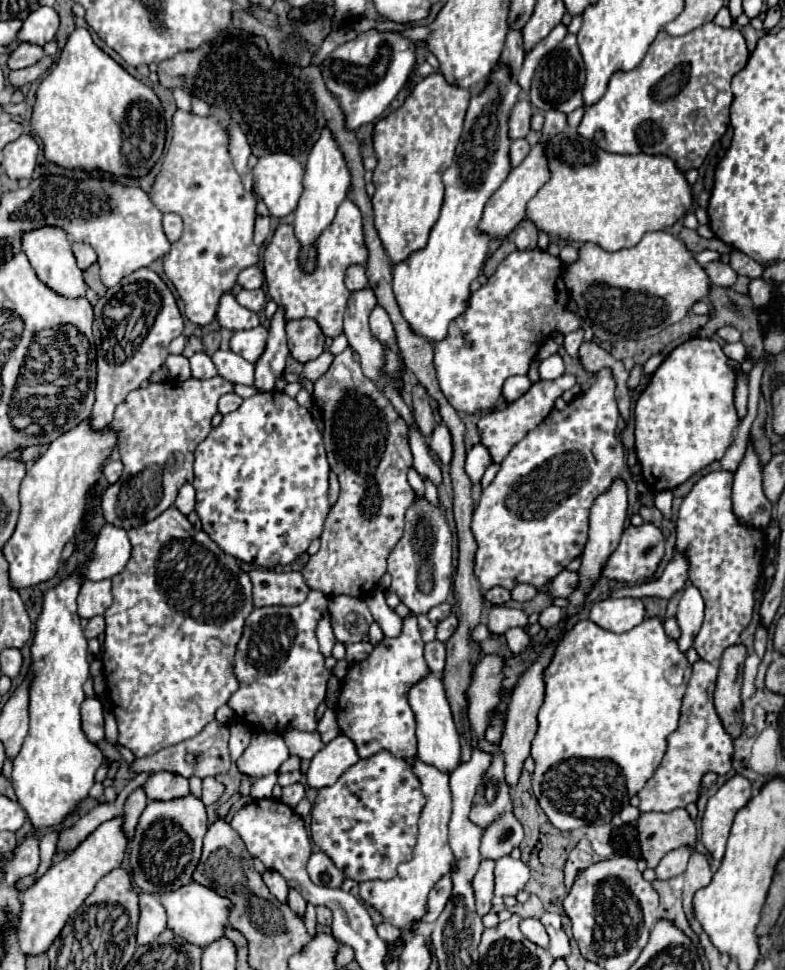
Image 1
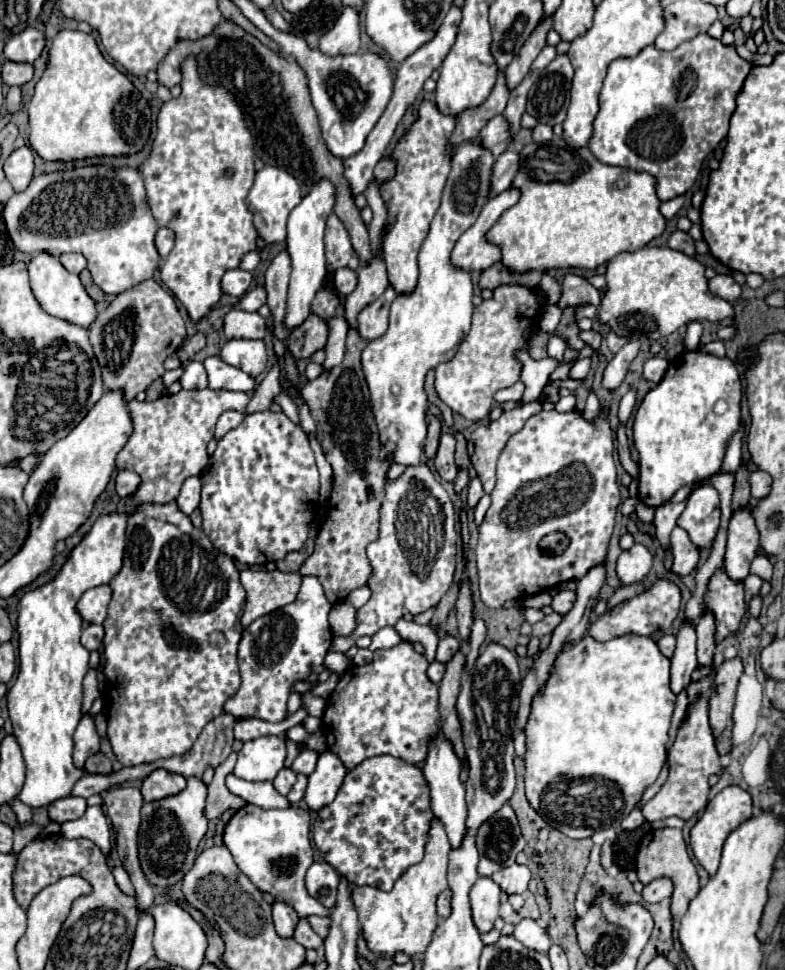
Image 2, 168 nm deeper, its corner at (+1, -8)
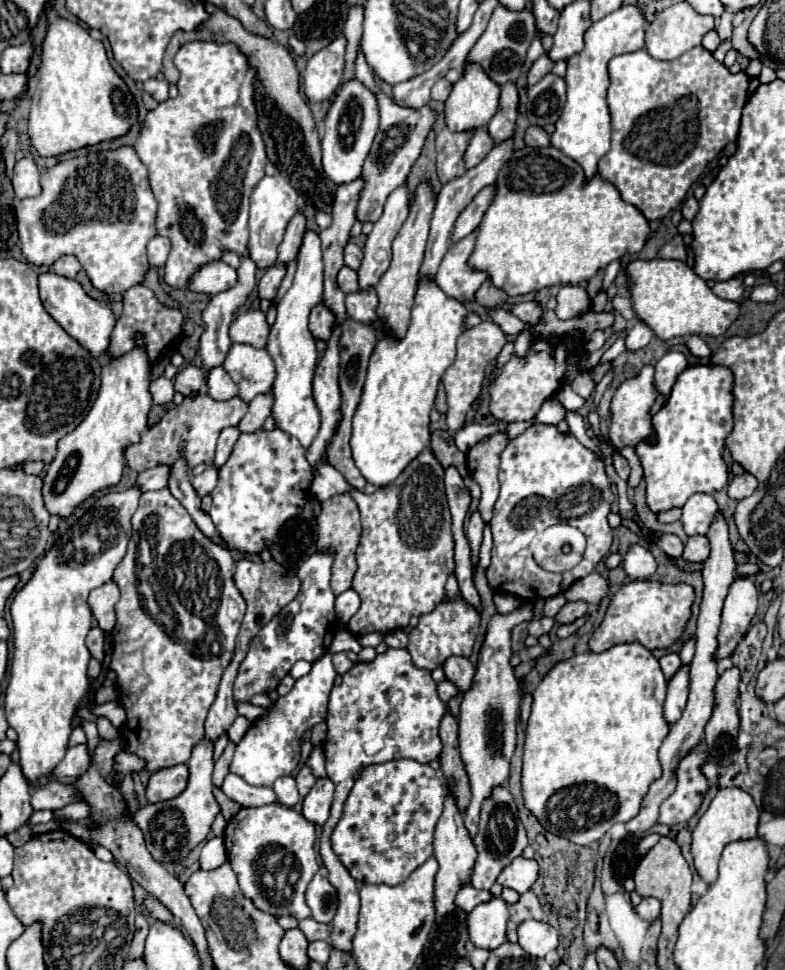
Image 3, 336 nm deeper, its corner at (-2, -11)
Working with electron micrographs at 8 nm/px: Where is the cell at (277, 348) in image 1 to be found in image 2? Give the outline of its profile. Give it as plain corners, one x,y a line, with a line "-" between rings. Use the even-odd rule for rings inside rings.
284,248
280,254
274,256
266,270
266,292
268,292
268,306
276,322
274,334
284,340
286,330
284,330
284,310
286,310
286,292
288,292
288,280
290,280
290,256
288,250

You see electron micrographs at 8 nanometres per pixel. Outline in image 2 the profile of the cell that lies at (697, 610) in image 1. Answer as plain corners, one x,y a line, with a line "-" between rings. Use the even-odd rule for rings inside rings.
682,624
670,668
670,688
674,694
680,694
690,684
690,676
696,666
696,632
692,624

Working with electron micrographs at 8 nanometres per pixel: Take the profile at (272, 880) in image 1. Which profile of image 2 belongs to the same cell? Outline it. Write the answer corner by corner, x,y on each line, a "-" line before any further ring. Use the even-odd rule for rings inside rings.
274,902
272,916
274,916
276,934
280,938
292,938
292,932
296,930
296,920
300,920
300,916
296,914
296,910
292,906
288,906
288,904

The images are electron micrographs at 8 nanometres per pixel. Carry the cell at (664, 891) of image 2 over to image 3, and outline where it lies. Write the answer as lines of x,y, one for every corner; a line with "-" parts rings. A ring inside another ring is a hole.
647,897
637,905
637,913
645,919
645,921
653,921
659,917
661,913
661,901
655,897

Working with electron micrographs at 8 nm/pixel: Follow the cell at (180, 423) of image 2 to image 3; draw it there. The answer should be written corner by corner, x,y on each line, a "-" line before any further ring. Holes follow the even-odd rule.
209,395
185,397
181,405
175,405
165,413
165,417
149,427
139,443
133,443
125,449
125,461
133,471
145,471
157,465
167,465
173,469
177,459
185,459
189,471
199,463
209,463
215,457
215,443
219,431
229,425
237,425
247,413
247,403
241,397
231,397
227,401
215,401

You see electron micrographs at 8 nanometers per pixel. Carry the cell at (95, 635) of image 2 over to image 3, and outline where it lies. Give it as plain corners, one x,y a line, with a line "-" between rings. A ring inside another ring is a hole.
93,627
87,635
87,649
99,661
103,661
103,645
105,645
105,633
99,627

